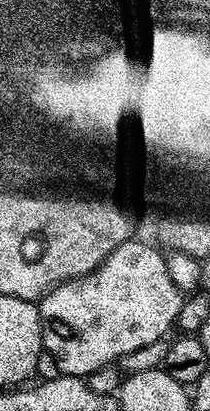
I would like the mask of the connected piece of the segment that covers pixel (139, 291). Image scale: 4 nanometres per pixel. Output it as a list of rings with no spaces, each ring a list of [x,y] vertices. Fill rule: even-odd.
[[[136,241],[124,242],[114,248],[96,269],[81,278],[61,282],[39,299],[43,349],[61,375],[87,379],[95,370],[119,363],[119,358],[154,345],[175,324],[184,306],[185,295],[170,280],[165,255],[151,241]]]

